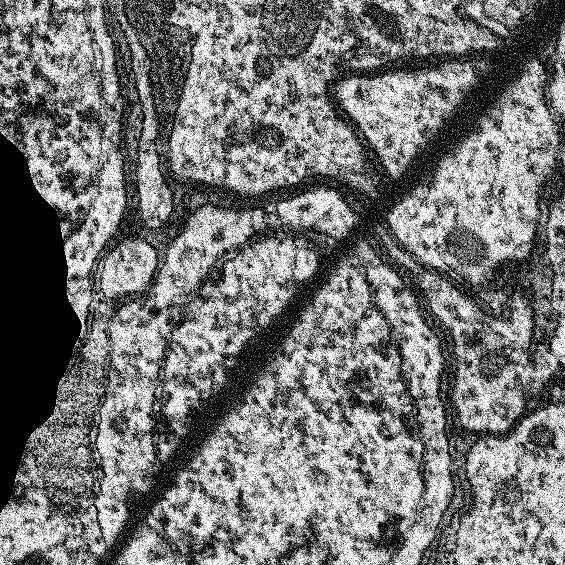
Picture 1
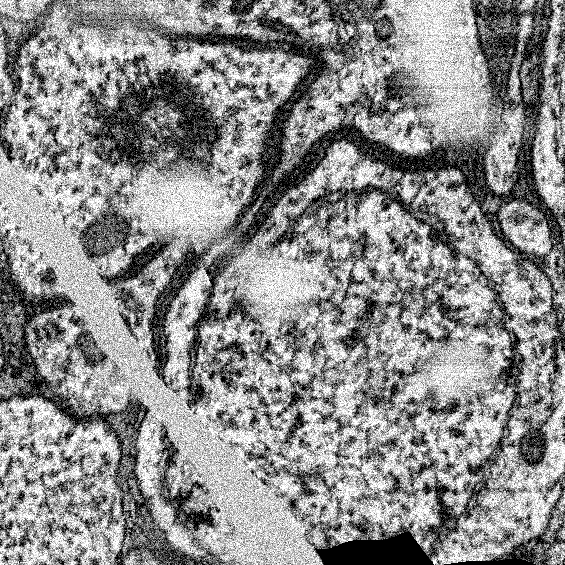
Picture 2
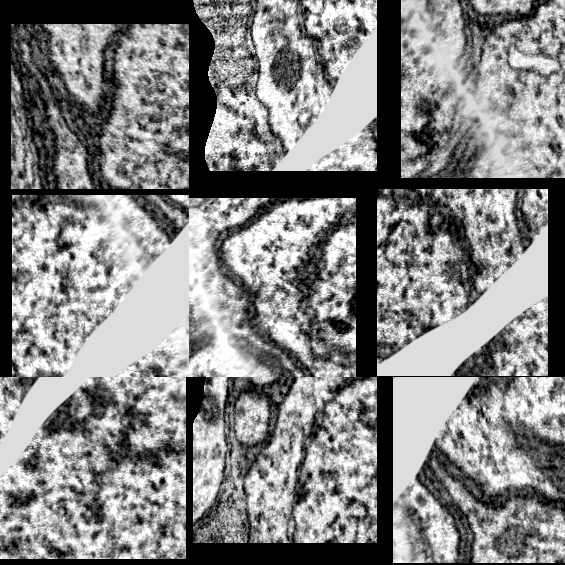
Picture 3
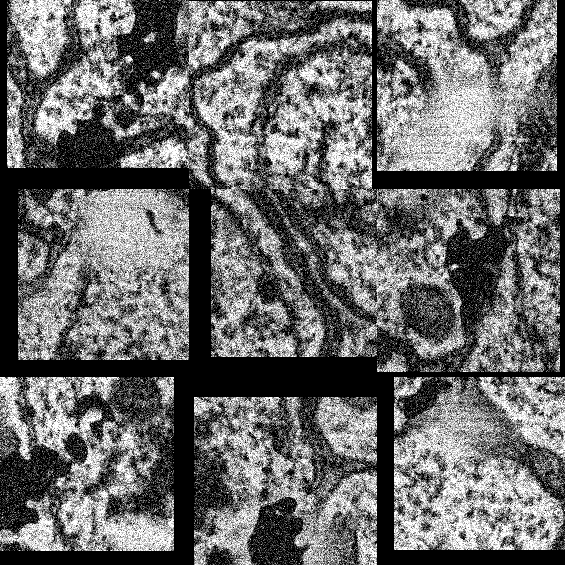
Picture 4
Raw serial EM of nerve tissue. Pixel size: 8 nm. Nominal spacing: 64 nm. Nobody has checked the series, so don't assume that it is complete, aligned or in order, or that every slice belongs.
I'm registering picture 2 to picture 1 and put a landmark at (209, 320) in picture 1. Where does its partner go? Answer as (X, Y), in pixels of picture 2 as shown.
(453, 270)

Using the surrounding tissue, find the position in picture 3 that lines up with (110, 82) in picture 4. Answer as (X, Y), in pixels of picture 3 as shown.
(177, 135)

